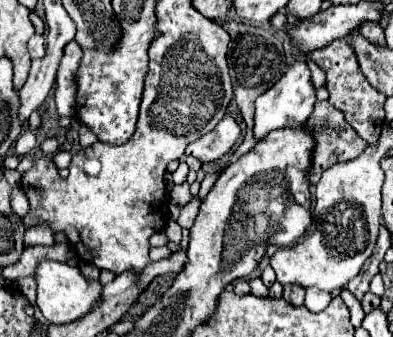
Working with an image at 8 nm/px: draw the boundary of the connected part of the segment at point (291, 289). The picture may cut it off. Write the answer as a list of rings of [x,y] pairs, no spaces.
[[[286,284],[282,298],[294,306],[302,306],[304,304],[304,288],[300,284]]]

